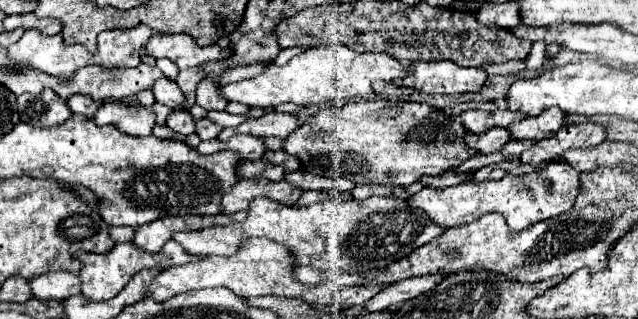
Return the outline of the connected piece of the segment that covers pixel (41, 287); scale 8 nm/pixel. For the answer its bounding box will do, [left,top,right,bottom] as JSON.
[30,272,80,300]

